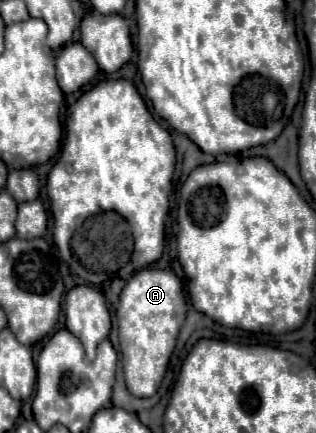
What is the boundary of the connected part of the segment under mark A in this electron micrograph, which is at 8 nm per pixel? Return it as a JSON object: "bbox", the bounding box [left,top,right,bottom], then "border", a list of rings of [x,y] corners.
{"bbox":[116,268,186,398],"border":[[[142,268],[134,272],[134,276],[130,276],[126,286],[122,288],[116,318],[126,386],[138,398],[154,396],[164,378],[172,350],[176,346],[180,326],[186,318],[182,282],[172,270]]]}

